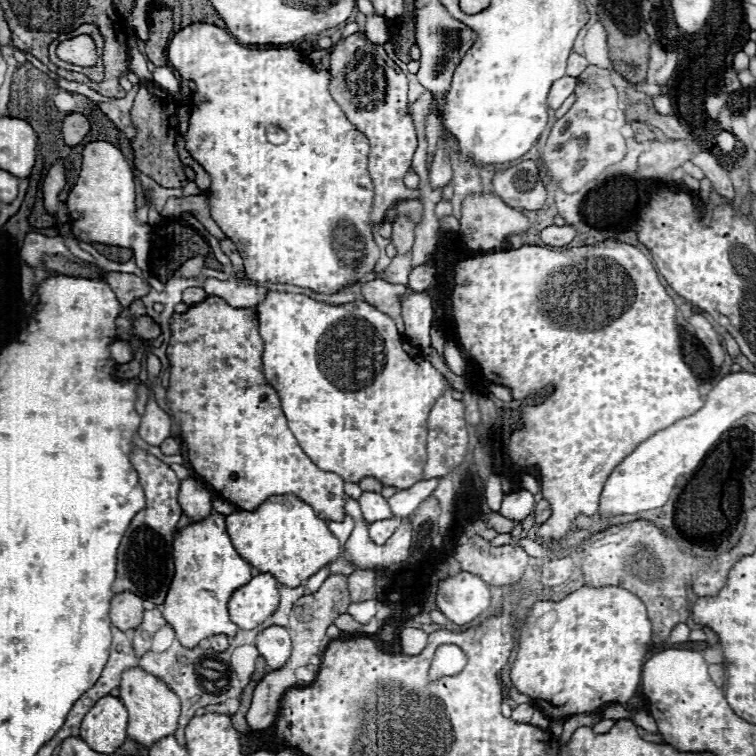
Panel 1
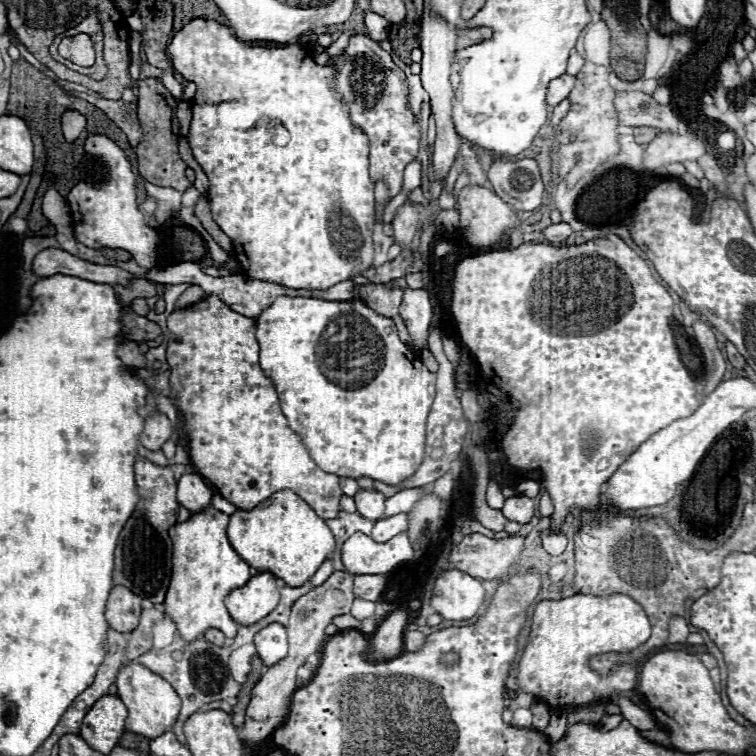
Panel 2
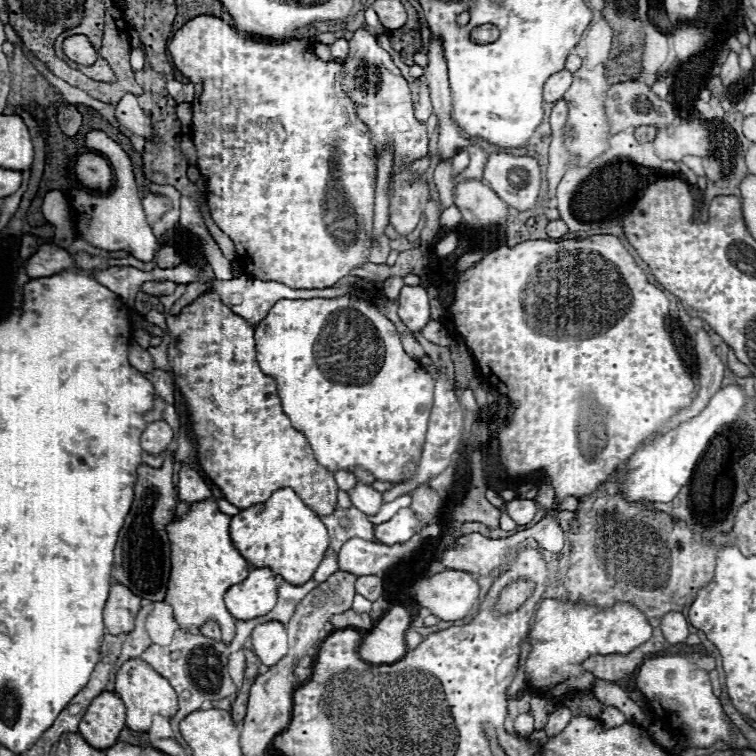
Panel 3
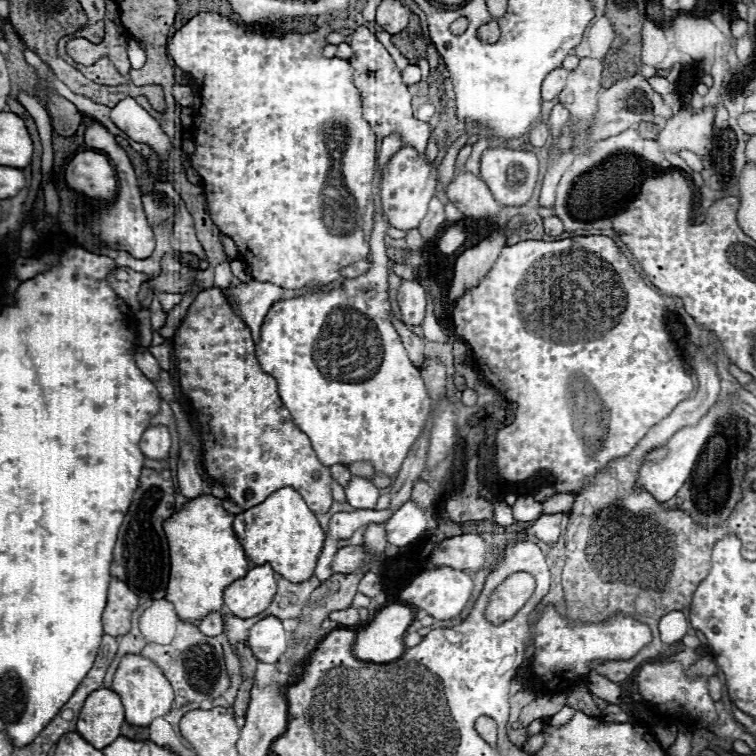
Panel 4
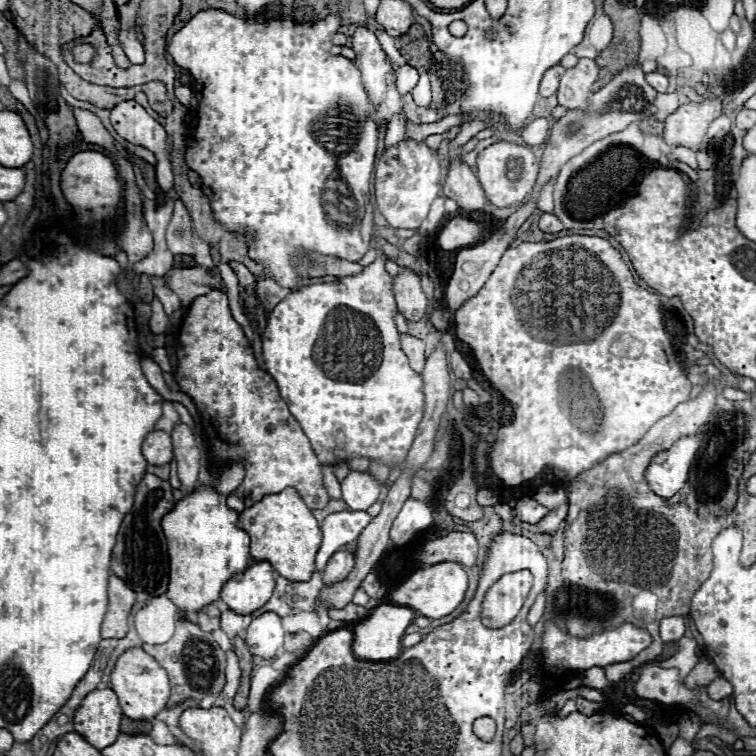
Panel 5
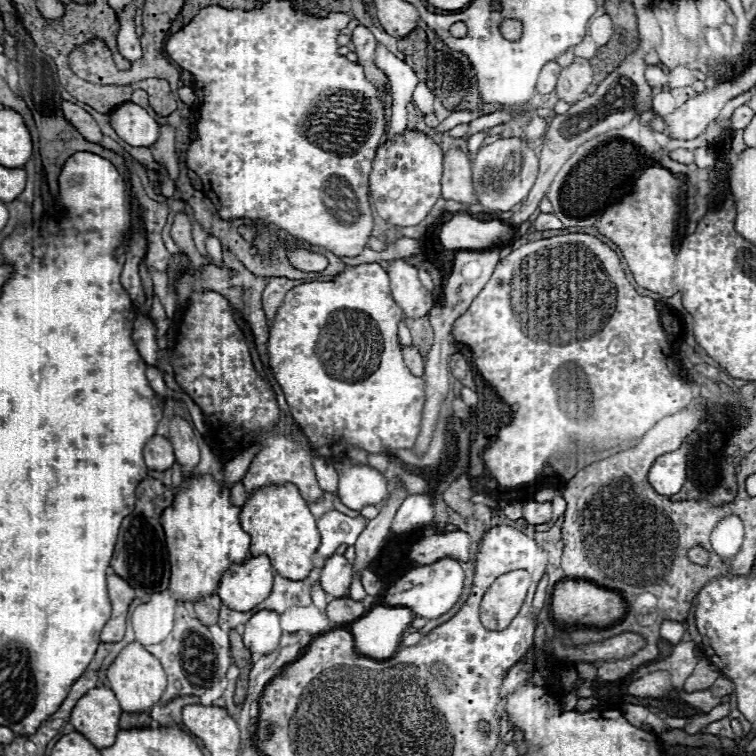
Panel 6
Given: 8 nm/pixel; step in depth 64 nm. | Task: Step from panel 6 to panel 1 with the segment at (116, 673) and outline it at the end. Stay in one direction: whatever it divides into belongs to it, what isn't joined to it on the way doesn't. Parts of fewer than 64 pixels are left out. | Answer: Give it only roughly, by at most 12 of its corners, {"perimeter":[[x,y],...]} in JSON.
{"perimeter":[[142,668],[122,674],[128,738],[150,748],[178,728],[180,700]]}

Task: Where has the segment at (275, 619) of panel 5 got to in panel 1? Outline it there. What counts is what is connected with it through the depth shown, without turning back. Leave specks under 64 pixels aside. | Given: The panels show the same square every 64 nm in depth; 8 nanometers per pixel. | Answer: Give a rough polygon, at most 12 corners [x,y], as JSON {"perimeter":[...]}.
{"perimeter":[[270,626],[256,648],[270,670],[282,668],[292,652],[286,628]]}

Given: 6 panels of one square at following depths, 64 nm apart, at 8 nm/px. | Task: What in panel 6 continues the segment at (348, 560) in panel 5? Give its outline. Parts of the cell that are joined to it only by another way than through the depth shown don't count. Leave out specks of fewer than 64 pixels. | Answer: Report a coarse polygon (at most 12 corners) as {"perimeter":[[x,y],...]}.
{"perimeter":[[344,554],[330,556],[320,586],[338,598],[346,594],[352,566]]}

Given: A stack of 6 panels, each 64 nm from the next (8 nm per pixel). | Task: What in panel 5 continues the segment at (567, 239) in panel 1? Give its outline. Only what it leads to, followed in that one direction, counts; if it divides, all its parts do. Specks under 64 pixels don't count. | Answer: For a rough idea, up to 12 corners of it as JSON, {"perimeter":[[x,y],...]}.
{"perimeter":[[548,212],[538,226],[546,234],[562,232],[562,222]]}

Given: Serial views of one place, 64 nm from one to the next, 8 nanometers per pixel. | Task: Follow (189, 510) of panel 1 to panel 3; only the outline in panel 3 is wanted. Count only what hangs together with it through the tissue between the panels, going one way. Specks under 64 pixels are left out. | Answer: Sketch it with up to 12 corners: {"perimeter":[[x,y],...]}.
{"perimeter":[[190,464],[178,474],[178,498],[188,506],[212,498]]}

